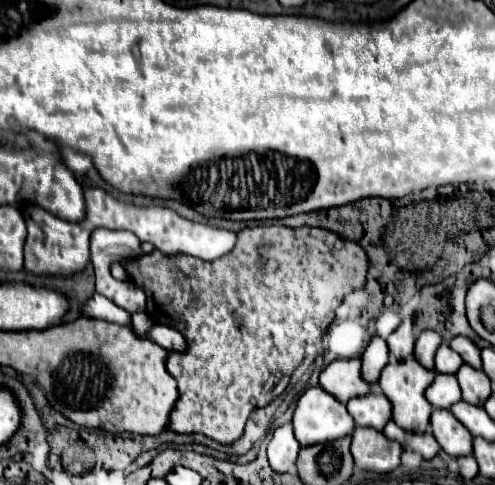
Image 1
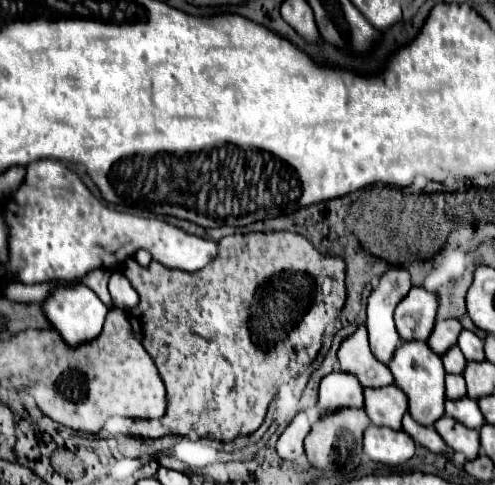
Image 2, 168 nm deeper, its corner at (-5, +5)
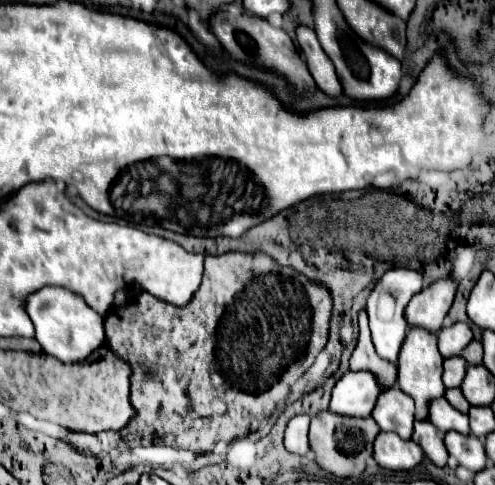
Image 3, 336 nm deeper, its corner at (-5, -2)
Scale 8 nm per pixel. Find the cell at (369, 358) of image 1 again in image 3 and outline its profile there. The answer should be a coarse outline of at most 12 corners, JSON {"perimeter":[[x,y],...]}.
{"perimeter":[[391,268],[367,300],[375,350],[397,362],[423,278]]}

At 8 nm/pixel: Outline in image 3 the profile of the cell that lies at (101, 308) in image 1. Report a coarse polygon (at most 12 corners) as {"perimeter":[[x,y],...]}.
{"perimeter":[[65,288],[23,306],[43,352],[79,362],[103,344],[103,316]]}

